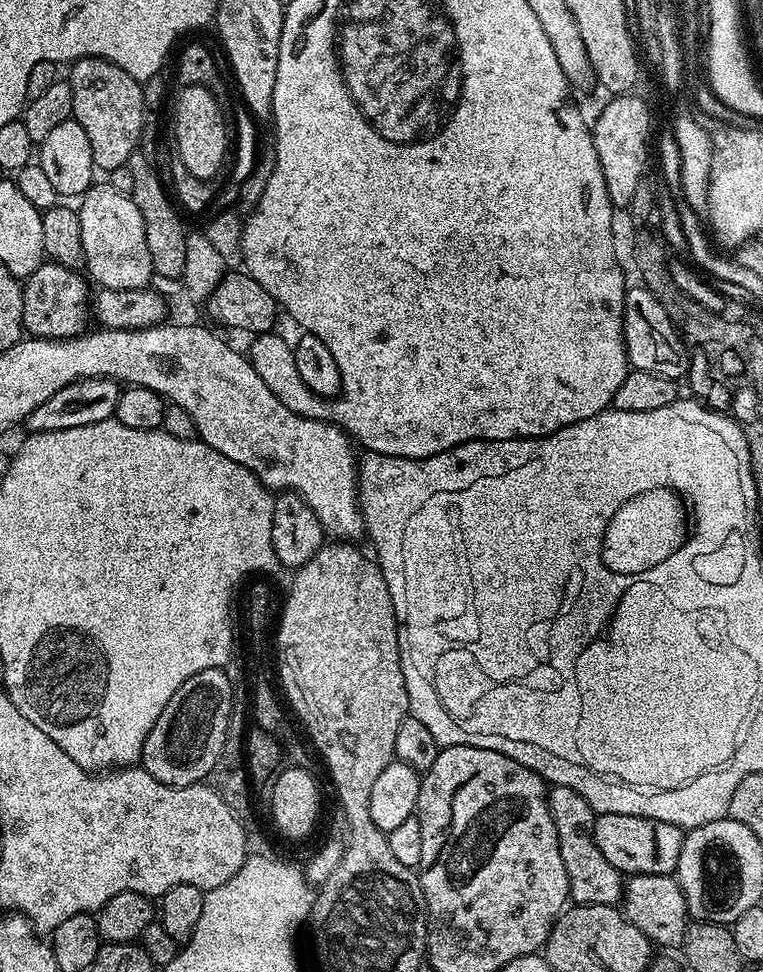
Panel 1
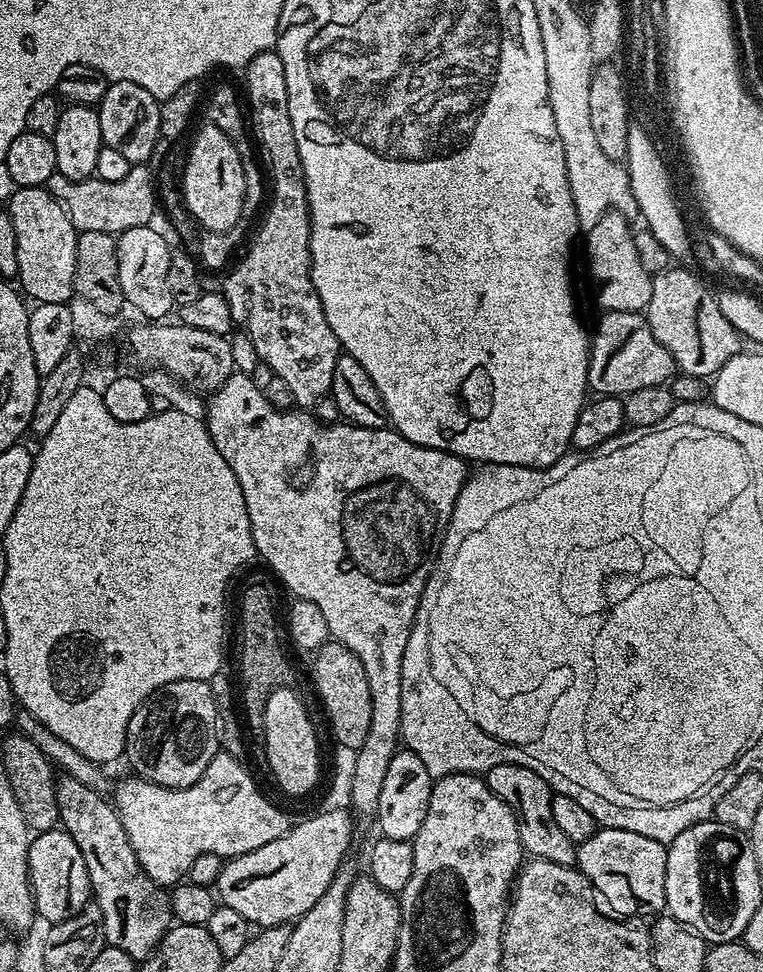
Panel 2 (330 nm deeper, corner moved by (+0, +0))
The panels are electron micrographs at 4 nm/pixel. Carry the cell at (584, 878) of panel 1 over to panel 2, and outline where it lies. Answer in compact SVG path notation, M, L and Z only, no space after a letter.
M525 764L494 766L487 769L486 779L490 790L494 790L494 794L498 794L512 807L518 822L520 841L529 857L554 862L563 868L575 865L578 845L570 842L570 838L566 838L566 834L562 834L562 829L554 823L553 790L533 768L527 768Z

